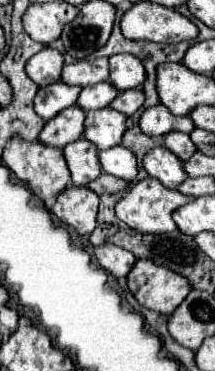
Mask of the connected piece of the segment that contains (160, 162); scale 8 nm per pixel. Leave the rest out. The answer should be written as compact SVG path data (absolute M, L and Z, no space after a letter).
M166 147L150 149L144 155L142 165L150 177L158 179L168 189L176 189L188 177L186 171L182 169L182 161Z

